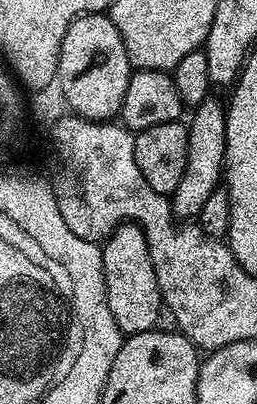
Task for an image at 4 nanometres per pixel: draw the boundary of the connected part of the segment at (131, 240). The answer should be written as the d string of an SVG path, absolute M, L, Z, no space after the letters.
M125 222L109 234L102 244L102 270L106 282L106 298L114 322L125 337L153 331L160 320L162 301L156 287L156 271L150 258L146 234L135 222Z

